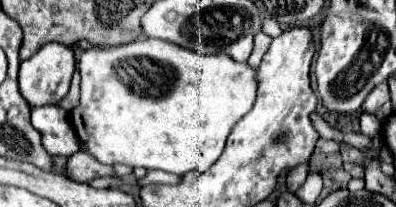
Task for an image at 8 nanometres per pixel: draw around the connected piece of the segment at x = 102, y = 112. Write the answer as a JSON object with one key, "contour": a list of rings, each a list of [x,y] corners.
{"contour":[[[139,39],[139,41],[127,43],[127,45],[119,45],[119,47],[91,47],[91,49],[85,49],[79,57],[79,73],[81,73],[81,99],[79,99],[79,105],[71,111],[71,123],[73,123],[73,127],[75,127],[75,131],[81,139],[83,149],[87,153],[91,153],[97,161],[105,163],[105,165],[125,163],[129,167],[163,169],[163,171],[169,171],[169,173],[177,173],[179,177],[183,177],[187,171],[207,171],[219,159],[231,129],[253,107],[255,97],[257,97],[257,69],[249,67],[247,61],[243,61],[243,63],[235,61],[225,53],[199,55],[191,49],[183,49],[179,45],[165,43],[161,39]]]}

